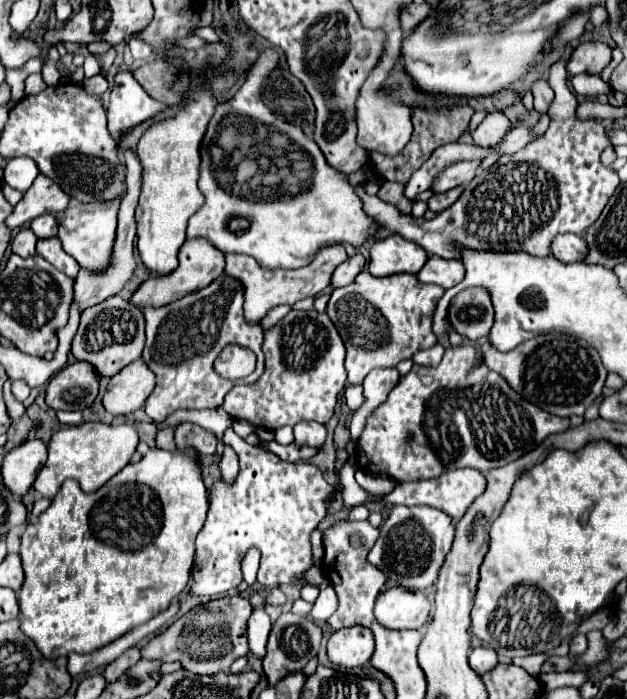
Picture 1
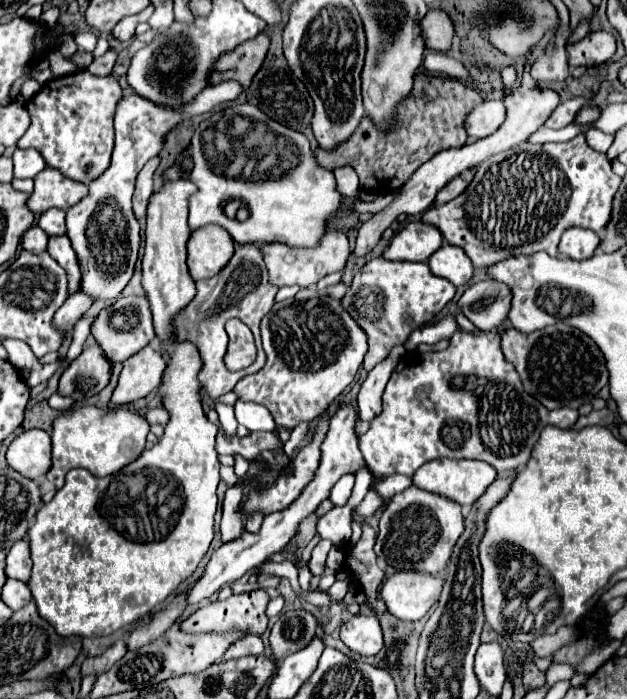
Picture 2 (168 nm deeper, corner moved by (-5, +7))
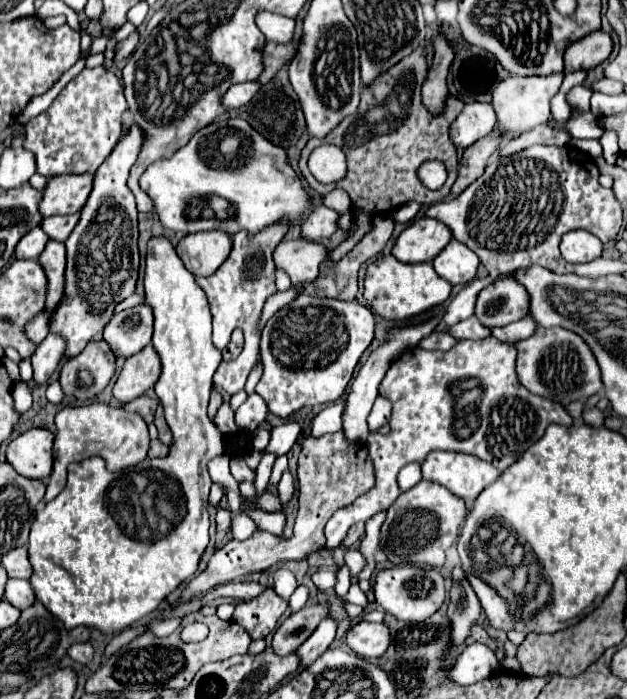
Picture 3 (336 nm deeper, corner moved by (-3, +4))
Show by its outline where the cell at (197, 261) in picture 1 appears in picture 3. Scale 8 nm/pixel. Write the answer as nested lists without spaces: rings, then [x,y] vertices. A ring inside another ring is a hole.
[[[200,231],[180,239],[176,245],[178,257],[184,261],[190,273],[212,275],[228,257],[232,249],[232,237],[224,231]]]

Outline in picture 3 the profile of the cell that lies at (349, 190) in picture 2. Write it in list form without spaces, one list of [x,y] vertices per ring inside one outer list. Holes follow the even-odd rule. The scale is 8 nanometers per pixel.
[[[332,189],[330,193],[324,195],[324,205],[330,209],[336,209],[338,213],[348,213],[348,209],[352,207],[350,197],[346,195],[346,191],[342,189]]]

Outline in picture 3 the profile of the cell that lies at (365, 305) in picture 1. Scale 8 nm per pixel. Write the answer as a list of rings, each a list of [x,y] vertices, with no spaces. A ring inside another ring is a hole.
[[[386,255],[378,257],[366,267],[364,275],[364,301],[366,305],[380,317],[388,321],[406,321],[420,313],[430,311],[436,305],[442,305],[450,297],[452,285],[446,279],[438,277],[430,263],[416,263],[406,265],[400,263],[396,257]]]

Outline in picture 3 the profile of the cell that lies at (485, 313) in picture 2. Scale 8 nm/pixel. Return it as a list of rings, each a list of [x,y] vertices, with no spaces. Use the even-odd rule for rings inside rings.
[[[512,277],[496,279],[478,293],[474,315],[488,327],[504,327],[528,315],[528,295],[526,289]]]

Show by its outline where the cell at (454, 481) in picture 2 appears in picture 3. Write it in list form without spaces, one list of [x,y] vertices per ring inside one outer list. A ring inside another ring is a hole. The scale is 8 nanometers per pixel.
[[[434,451],[422,463],[422,479],[444,485],[464,501],[474,501],[498,475],[496,467],[474,455],[450,451]]]

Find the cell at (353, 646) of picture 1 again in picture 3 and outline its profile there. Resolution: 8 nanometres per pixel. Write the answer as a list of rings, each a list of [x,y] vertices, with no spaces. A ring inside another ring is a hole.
[[[358,621],[346,633],[346,645],[364,659],[378,659],[390,645],[390,633],[384,623]]]

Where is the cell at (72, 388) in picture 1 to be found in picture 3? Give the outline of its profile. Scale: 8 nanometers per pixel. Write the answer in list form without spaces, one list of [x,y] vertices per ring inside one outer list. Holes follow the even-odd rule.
[[[92,341],[86,349],[62,363],[60,385],[66,395],[90,401],[106,389],[116,369],[116,357],[106,341]]]

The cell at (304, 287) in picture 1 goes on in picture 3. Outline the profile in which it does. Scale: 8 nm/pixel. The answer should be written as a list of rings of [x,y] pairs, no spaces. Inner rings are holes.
[[[308,239],[282,241],[274,249],[274,263],[282,269],[294,285],[304,281],[314,281],[320,273],[320,265],[328,257],[328,249],[322,243],[314,243]]]

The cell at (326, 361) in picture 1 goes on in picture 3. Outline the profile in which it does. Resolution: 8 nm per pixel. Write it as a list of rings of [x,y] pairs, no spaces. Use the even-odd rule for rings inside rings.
[[[300,295],[282,307],[262,329],[260,353],[264,373],[256,393],[280,419],[290,419],[302,409],[334,403],[346,391],[354,367],[374,341],[374,315],[362,303]]]

